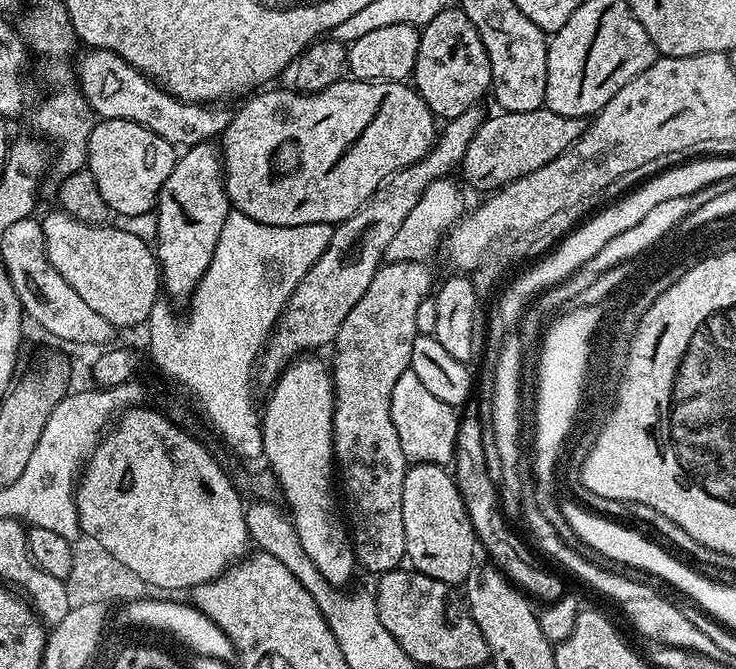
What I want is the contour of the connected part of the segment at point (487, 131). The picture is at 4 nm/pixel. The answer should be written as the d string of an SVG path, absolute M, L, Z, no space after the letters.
M546 107L529 112L500 110L495 114L497 116L489 115L478 126L458 165L458 172L464 175L465 182L470 187L477 188L480 194L491 194L511 180L517 180L546 166L546 162L554 162L558 154L578 142L586 127L581 117L554 114Z

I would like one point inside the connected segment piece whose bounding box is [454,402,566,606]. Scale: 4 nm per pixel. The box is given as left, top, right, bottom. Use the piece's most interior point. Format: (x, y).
(494, 535)

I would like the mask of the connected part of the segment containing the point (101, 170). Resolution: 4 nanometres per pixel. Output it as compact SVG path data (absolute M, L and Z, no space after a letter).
M100 120L93 123L88 139L87 169L98 182L98 191L106 198L109 213L120 216L144 216L153 211L170 170L176 165L177 149L166 138L146 126L129 120Z

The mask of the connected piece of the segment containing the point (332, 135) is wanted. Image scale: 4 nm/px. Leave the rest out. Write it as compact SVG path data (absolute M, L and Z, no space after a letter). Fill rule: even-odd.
M345 78L311 94L287 92L284 88L264 91L268 90L249 95L243 101L245 104L233 111L232 121L219 137L218 151L224 166L224 189L229 205L266 226L341 224L395 172L418 163L438 135L437 117L432 115L420 93L398 80Z

